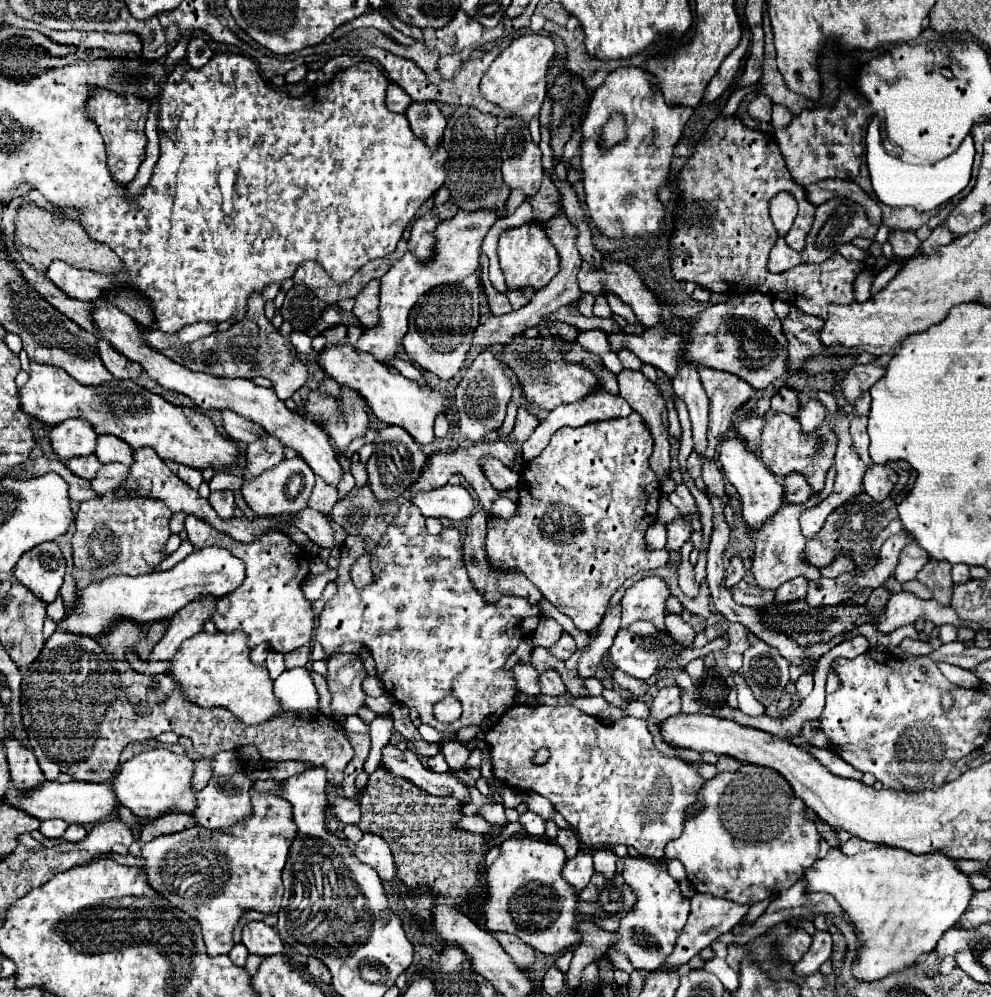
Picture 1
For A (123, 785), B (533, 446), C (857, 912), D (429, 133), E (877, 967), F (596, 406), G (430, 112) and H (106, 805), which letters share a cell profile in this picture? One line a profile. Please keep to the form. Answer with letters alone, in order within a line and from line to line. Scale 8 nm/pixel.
A
B F
C E
D G
H

